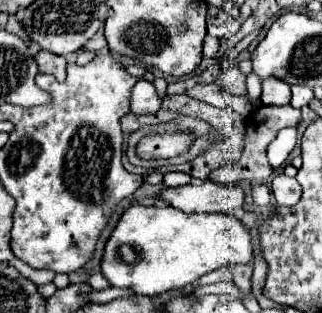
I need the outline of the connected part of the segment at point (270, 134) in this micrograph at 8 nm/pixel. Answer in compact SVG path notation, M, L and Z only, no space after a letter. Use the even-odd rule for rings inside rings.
M259 106L255 112L251 112L249 118L245 118L245 126L247 126L247 134L245 134L245 148L243 148L243 154L241 158L235 162L235 164L229 164L229 166L223 166L215 172L209 174L209 178L213 182L219 182L219 184L229 184L229 186L235 186L243 180L249 180L249 182L263 182L263 180L269 180L271 174L273 174L273 168L267 160L267 146L277 138L277 132L281 128L287 128L287 126L297 126L301 120L301 110L295 110L293 106Z

